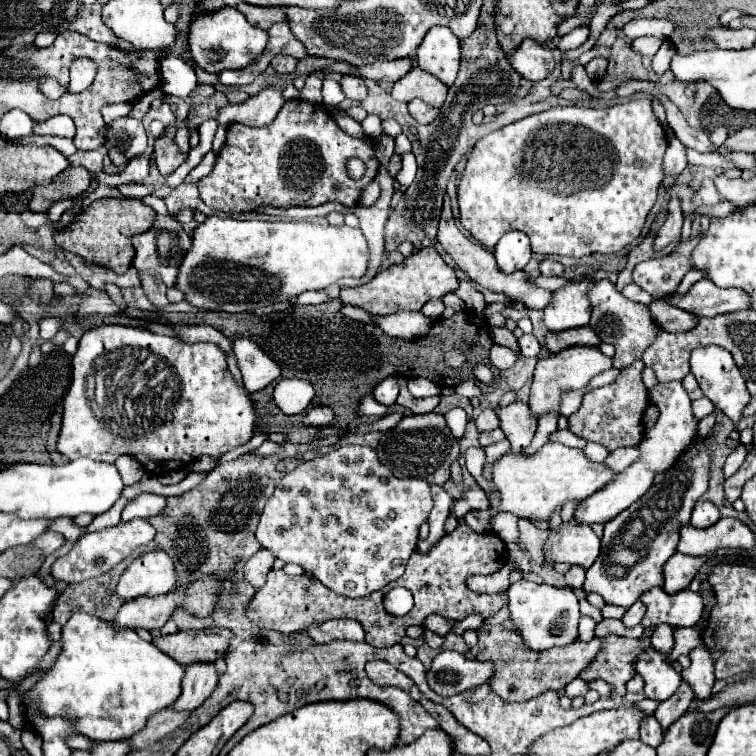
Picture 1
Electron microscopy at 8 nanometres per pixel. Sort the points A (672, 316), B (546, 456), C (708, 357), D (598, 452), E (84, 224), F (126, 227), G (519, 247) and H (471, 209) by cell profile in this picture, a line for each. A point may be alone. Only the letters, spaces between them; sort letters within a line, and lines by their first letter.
A
B
C
D
E F
G
H

